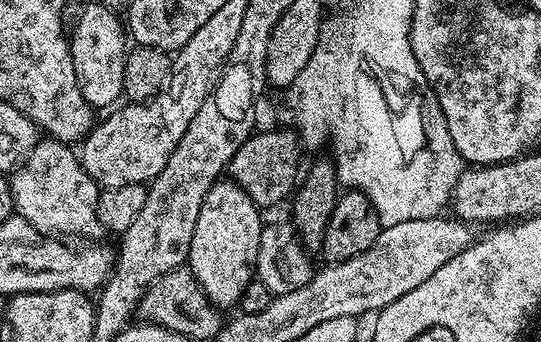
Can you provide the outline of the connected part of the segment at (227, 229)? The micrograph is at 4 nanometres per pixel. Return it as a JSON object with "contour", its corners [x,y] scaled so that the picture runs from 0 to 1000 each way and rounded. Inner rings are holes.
{"contour":[[[388,623],[383,626],[381,646],[392,658],[375,661],[366,702],[348,740],[344,775],[362,807],[370,848],[392,880],[394,892],[401,898],[434,895],[442,883],[451,842],[468,819],[475,719],[468,708],[458,708],[444,684],[440,661],[407,658],[414,646],[410,626]]]}

